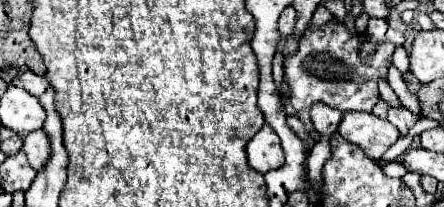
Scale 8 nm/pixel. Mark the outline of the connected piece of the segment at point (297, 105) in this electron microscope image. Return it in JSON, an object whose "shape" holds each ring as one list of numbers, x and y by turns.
{"shape":[[335,19,331,23,327,23,323,29,317,29,317,27,309,29,301,37,297,51,293,51,283,61,285,83,289,87,291,105,293,105,295,111,311,107,317,101,323,101,323,103,327,103,331,107,337,107,341,111,371,111,373,109,373,105,379,101,377,79,387,75,387,65,389,65,389,59,395,51,395,45,383,43,383,45,379,45,379,49,375,49,375,53,371,57,367,57,367,61,359,61,359,41,363,41,363,37,365,35,353,35,345,25,335,23]]}

